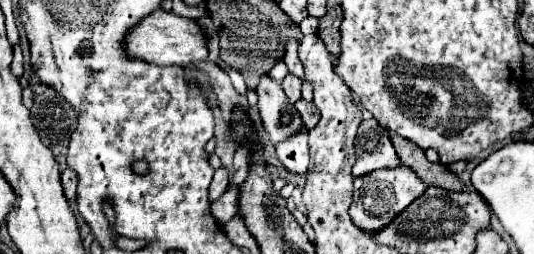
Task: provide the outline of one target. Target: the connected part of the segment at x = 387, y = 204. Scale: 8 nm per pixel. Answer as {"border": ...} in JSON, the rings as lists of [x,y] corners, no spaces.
{"border":[[[398,165],[394,169],[378,169],[374,173],[368,173],[366,177],[354,179],[354,201],[348,209],[350,219],[366,233],[376,233],[384,229],[402,209],[406,209],[414,199],[418,199],[426,191],[426,185],[412,173],[412,169],[406,169],[404,165]]]}

